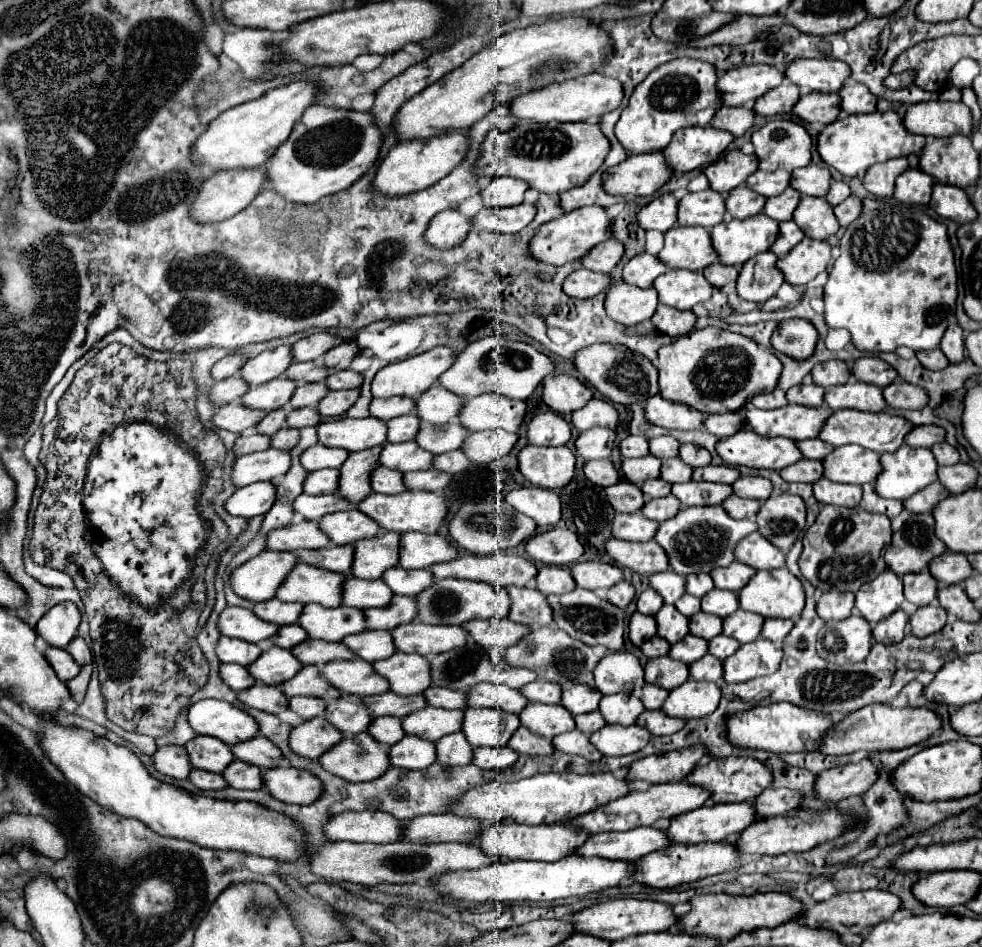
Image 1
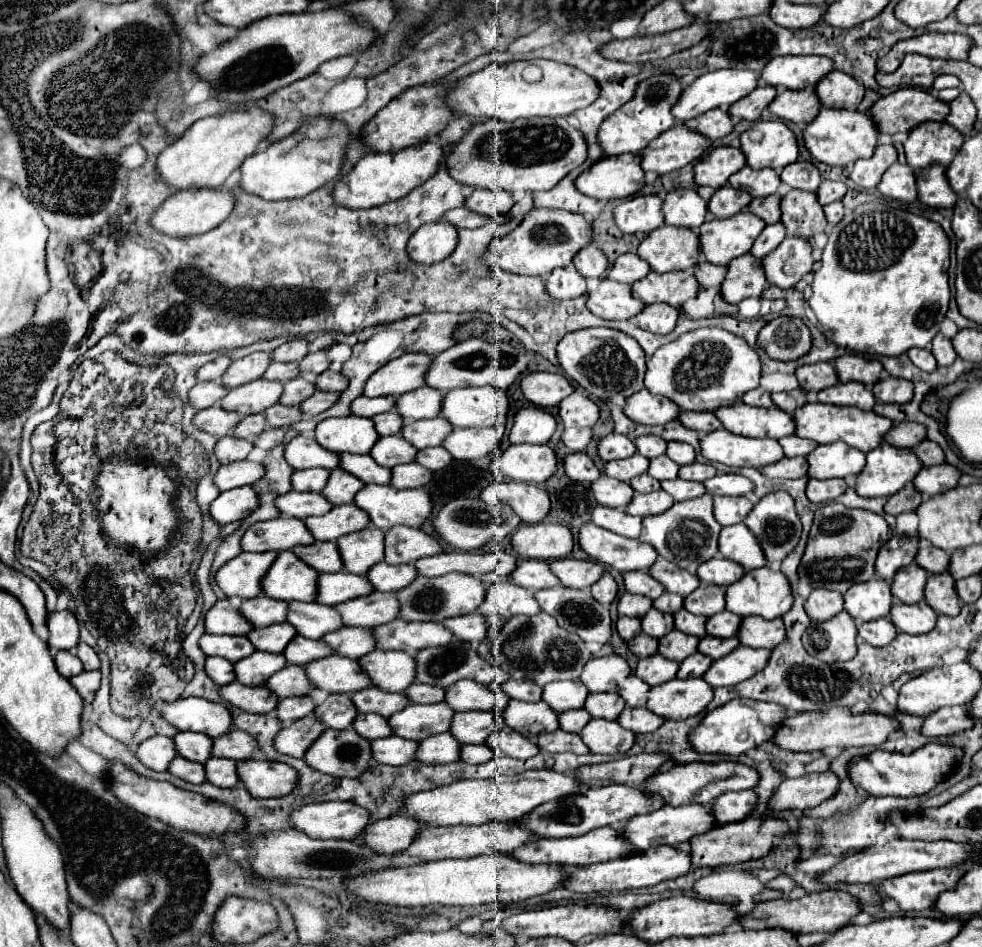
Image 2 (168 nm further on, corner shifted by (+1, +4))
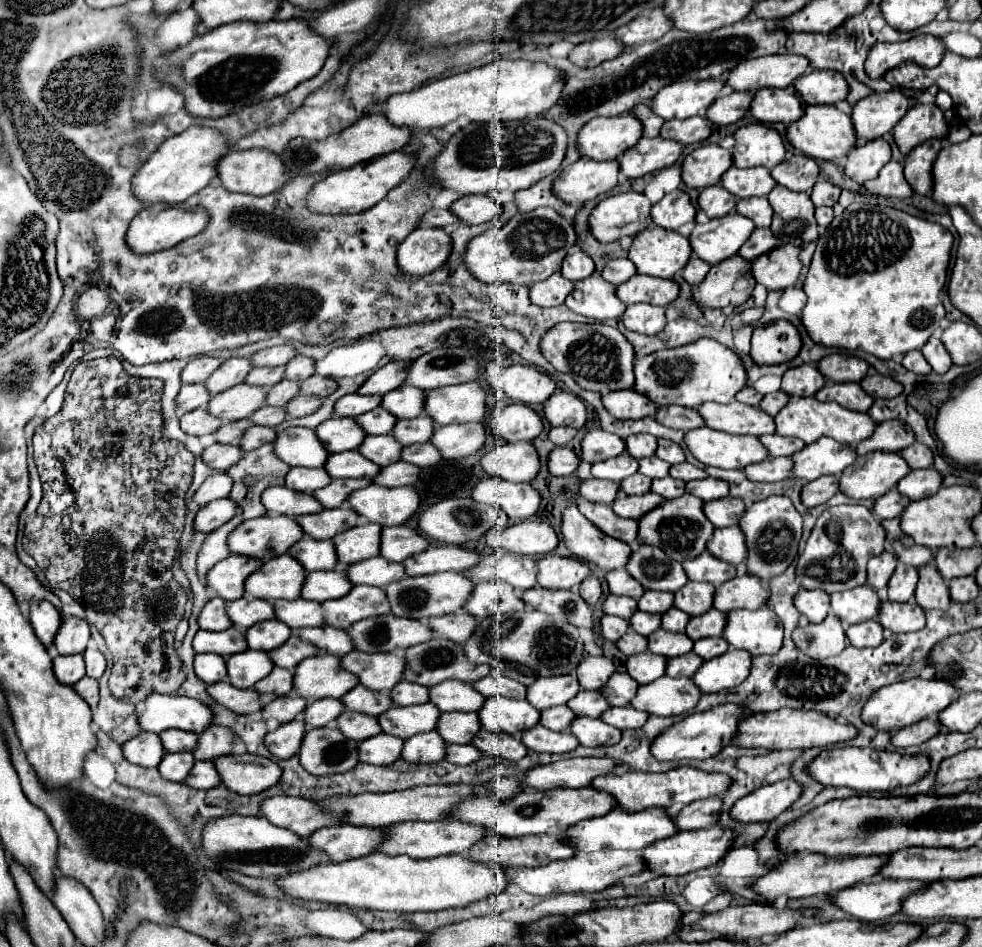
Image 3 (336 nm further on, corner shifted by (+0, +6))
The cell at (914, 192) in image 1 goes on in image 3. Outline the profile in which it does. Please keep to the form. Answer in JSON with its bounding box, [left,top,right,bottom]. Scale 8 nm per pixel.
[865,160,913,198]

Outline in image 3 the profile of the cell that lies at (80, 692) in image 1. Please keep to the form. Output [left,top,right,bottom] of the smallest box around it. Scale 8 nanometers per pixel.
[73,676,99,708]

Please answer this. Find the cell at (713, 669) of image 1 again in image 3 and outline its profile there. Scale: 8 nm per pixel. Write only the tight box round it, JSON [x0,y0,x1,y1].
[665,652,703,678]

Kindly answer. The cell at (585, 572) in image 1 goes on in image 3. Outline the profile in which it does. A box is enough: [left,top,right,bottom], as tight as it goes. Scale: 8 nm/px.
[537,554,591,590]

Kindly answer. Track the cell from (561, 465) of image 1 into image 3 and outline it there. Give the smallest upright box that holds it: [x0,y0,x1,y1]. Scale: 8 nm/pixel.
[481,442,541,482]

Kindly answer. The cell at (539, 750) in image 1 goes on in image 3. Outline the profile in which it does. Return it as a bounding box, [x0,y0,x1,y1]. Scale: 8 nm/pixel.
[471,730,527,760]

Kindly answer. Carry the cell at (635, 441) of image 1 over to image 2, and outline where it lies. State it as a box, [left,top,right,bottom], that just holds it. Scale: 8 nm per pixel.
[598,434,636,462]

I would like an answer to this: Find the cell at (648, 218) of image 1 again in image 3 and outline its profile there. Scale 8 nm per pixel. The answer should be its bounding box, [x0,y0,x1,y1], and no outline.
[591,192,651,242]

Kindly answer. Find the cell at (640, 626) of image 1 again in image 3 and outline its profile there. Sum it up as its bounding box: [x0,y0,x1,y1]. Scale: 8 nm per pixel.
[601,616,629,642]

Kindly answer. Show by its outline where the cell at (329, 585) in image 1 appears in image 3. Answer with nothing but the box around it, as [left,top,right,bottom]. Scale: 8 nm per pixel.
[245,554,307,602]

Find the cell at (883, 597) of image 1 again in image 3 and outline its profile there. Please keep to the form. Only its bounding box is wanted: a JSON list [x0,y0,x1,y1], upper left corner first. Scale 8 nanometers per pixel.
[831,584,881,626]

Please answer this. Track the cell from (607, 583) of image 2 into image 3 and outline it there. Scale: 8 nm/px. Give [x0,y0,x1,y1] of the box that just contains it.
[579,576,603,606]

